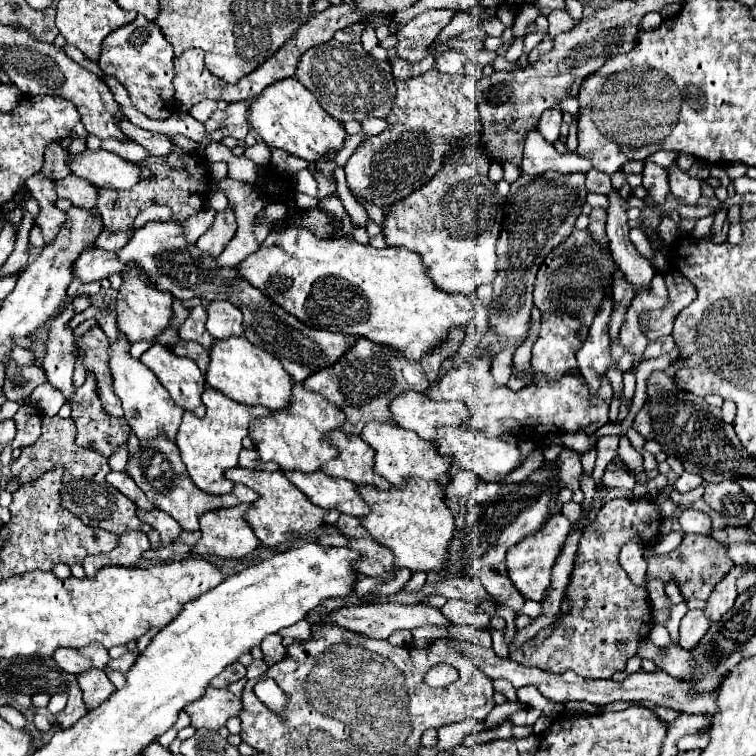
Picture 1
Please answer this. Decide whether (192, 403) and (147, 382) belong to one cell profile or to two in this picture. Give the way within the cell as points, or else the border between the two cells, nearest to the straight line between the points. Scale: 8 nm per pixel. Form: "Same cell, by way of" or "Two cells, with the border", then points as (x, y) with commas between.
Two cells, with the border (140, 359), (140, 362), (152, 370), (160, 384), (168, 390), (176, 406), (180, 406), (185, 411)

